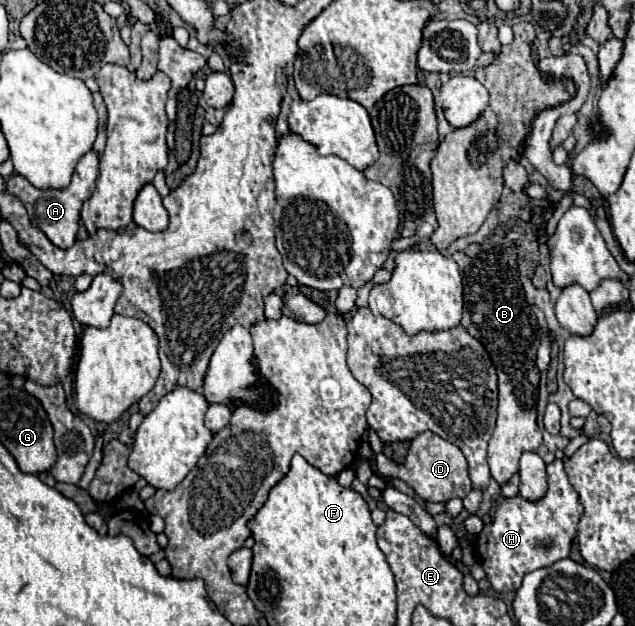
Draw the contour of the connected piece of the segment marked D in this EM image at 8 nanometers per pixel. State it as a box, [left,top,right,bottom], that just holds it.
[376,431,472,503]

